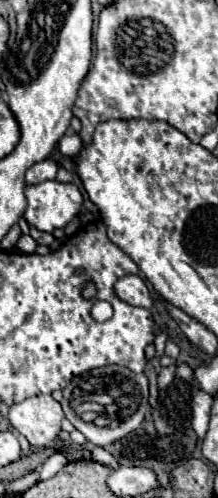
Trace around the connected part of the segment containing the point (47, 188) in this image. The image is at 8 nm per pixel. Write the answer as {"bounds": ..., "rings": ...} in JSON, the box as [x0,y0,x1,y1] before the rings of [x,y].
{"bounds":[25,180,83,232],"rings":[[[57,180],[41,182],[25,188],[27,224],[41,232],[53,232],[67,226],[81,210],[83,196],[75,184],[63,184]]]}

